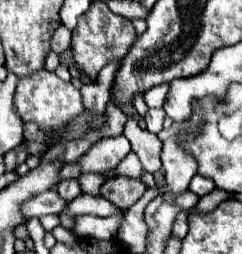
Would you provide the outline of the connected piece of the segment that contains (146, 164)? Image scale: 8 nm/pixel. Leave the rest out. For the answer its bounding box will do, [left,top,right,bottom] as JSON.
[123,118,161,174]

